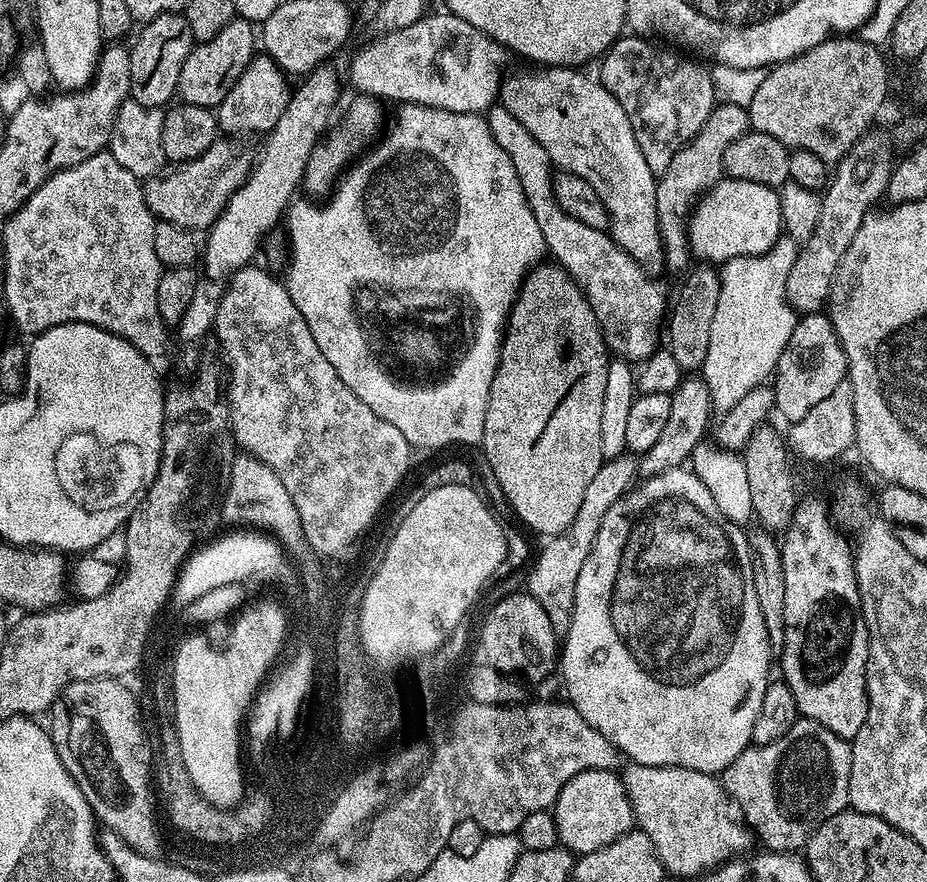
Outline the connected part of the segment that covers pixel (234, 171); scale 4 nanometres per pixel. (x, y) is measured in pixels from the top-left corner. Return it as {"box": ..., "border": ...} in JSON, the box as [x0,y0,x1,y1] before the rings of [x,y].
{"box":[143,138,250,230],"border":[[[218,138],[202,154],[181,164],[172,164],[143,181],[146,206],[157,220],[169,220],[180,228],[207,230],[222,214],[228,199],[242,186],[250,171],[250,160],[236,156],[231,139]]]}

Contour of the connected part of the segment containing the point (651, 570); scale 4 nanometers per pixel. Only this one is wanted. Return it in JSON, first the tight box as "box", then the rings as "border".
{"box":[558,466,770,773],"border":[[[681,466],[647,477],[610,506],[602,518],[593,549],[578,576],[572,622],[563,639],[562,655],[558,660],[558,672],[564,675],[564,688],[568,691],[567,699],[578,710],[578,714],[582,714],[582,718],[586,718],[586,722],[598,730],[598,734],[605,736],[634,764],[723,773],[724,768],[730,766],[730,762],[734,762],[734,758],[738,758],[738,754],[742,754],[742,750],[752,744],[754,721],[758,718],[758,710],[762,710],[762,694],[766,694],[770,683],[768,656],[768,635],[762,622],[762,610],[758,610],[758,594],[754,590],[748,532],[741,525],[730,522],[730,518],[718,510],[710,490],[702,486],[691,470]]]}

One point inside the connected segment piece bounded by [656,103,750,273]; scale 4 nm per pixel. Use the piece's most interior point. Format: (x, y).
(696, 168)

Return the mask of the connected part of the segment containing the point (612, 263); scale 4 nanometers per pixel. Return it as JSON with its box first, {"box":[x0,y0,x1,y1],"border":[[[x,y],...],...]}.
{"box":[486,106,666,362],"border":[[[493,106],[488,109],[486,119],[490,134],[494,134],[494,142],[498,142],[498,146],[506,150],[510,162],[514,162],[528,205],[538,221],[538,230],[542,230],[547,255],[566,269],[579,288],[583,288],[594,310],[594,318],[600,323],[604,343],[617,357],[629,362],[647,360],[658,347],[656,331],[659,328],[661,331],[666,320],[666,300],[664,304],[659,286],[652,281],[655,279],[637,260],[630,258],[626,250],[618,247],[608,232],[594,230],[594,226],[586,226],[586,222],[578,222],[578,218],[572,218],[562,210],[552,185],[552,159],[546,154],[542,142],[538,142],[538,138],[534,138],[534,134],[530,134],[510,110]]]}

